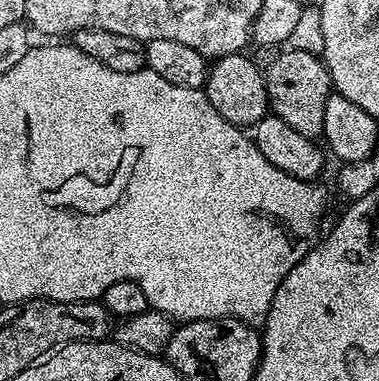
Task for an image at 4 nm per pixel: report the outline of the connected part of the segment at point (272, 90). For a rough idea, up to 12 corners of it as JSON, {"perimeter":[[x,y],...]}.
{"perimeter":[[281,50],[263,72],[271,114],[319,140],[334,94],[323,58]]}

